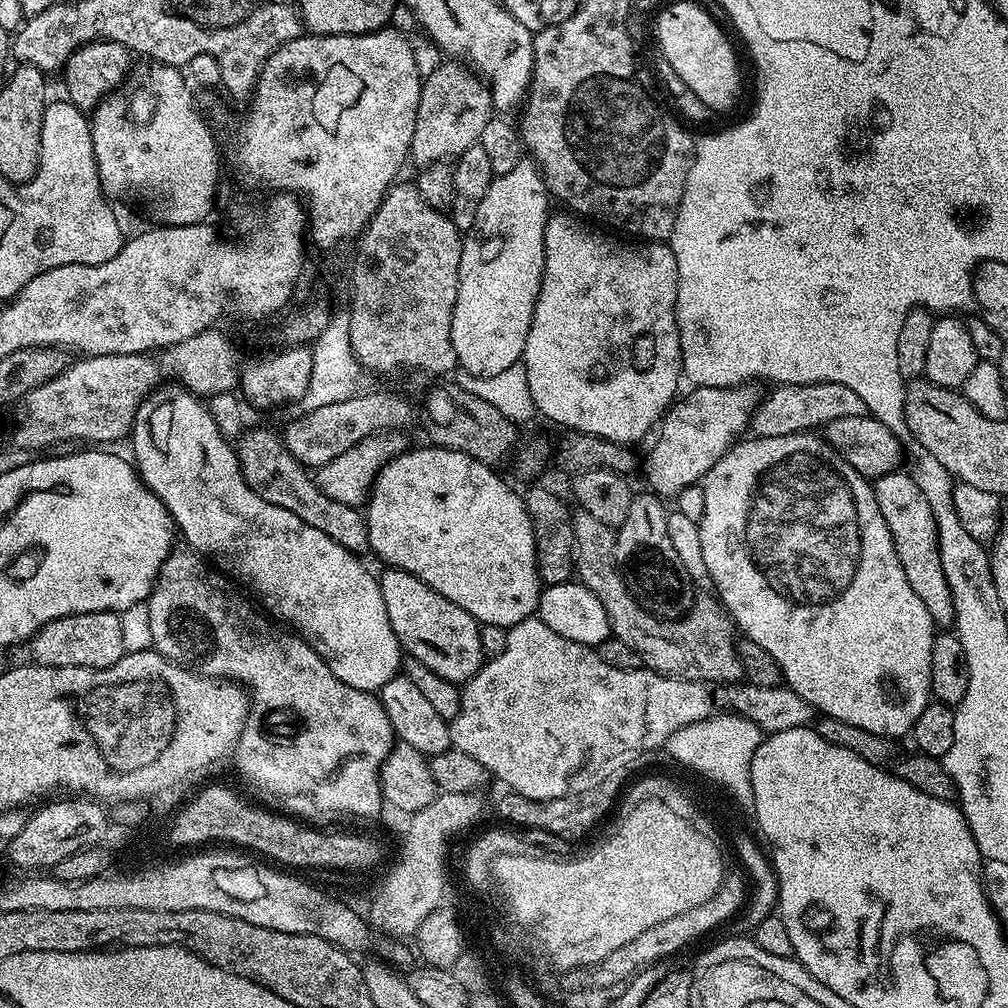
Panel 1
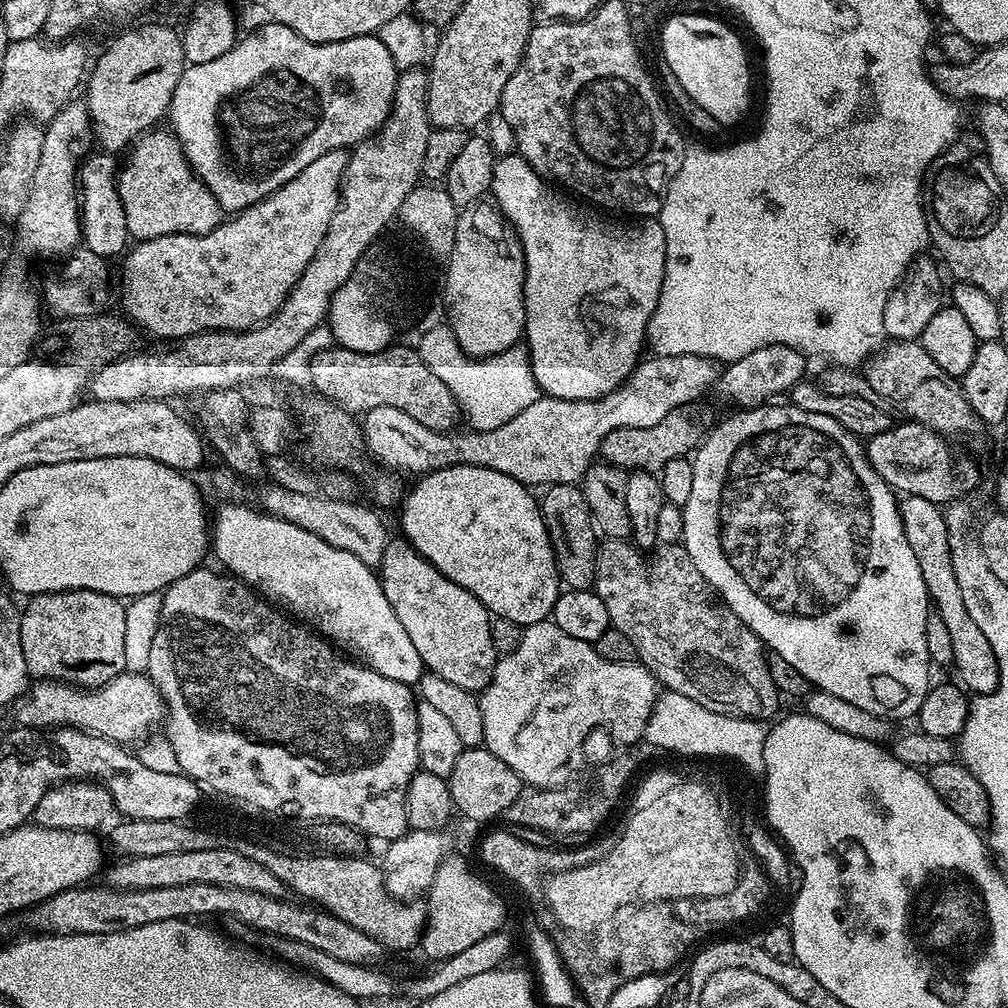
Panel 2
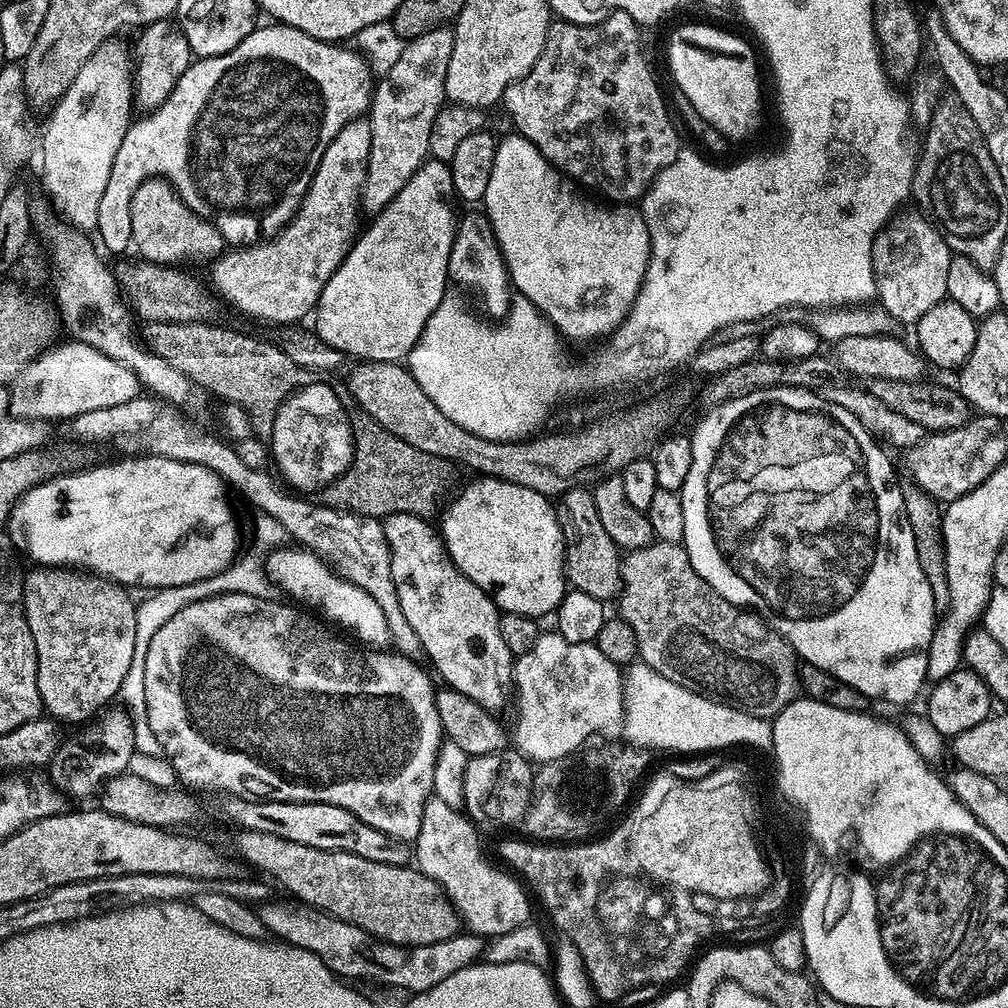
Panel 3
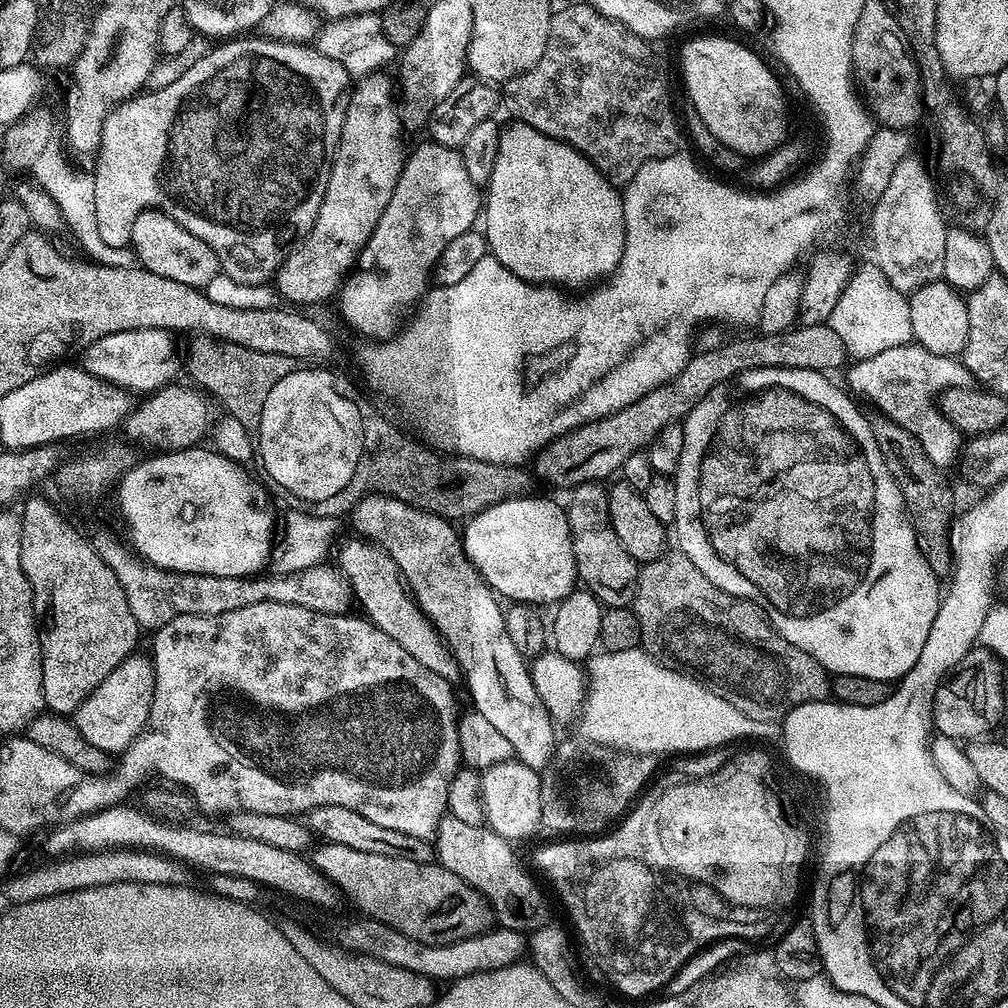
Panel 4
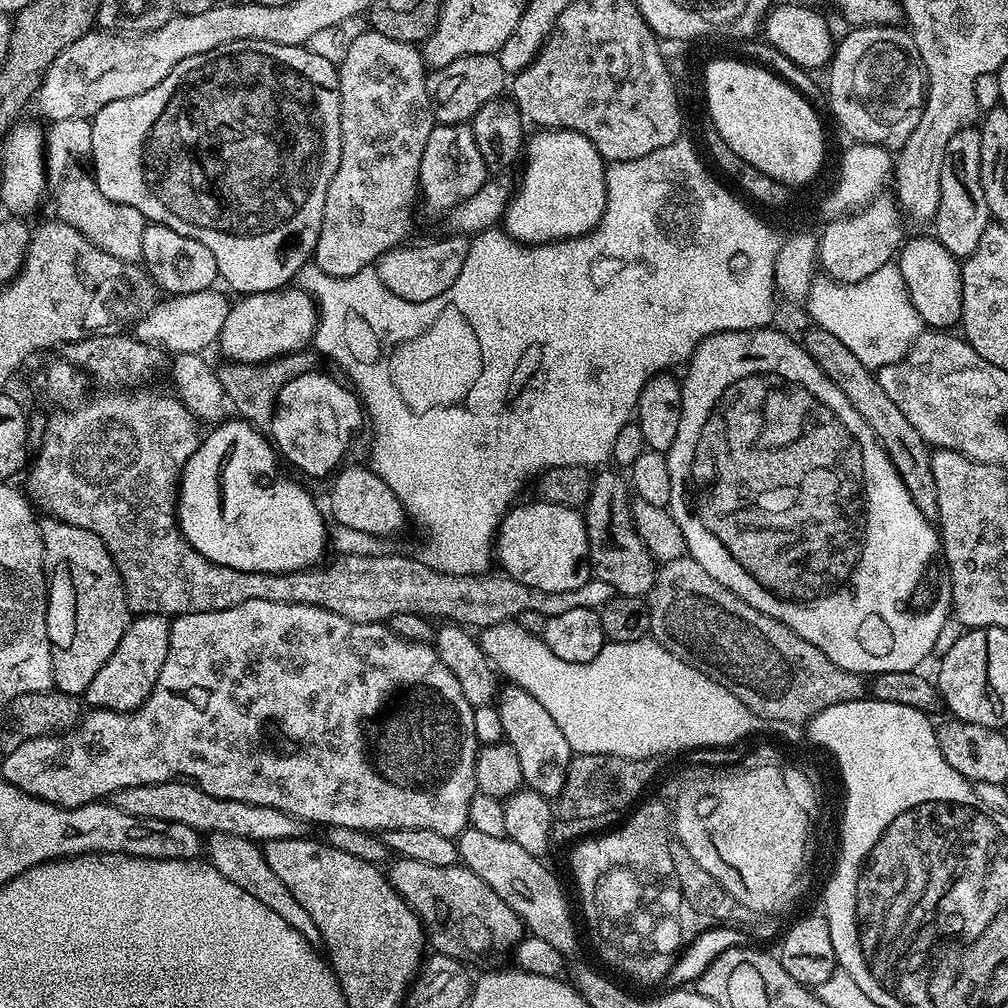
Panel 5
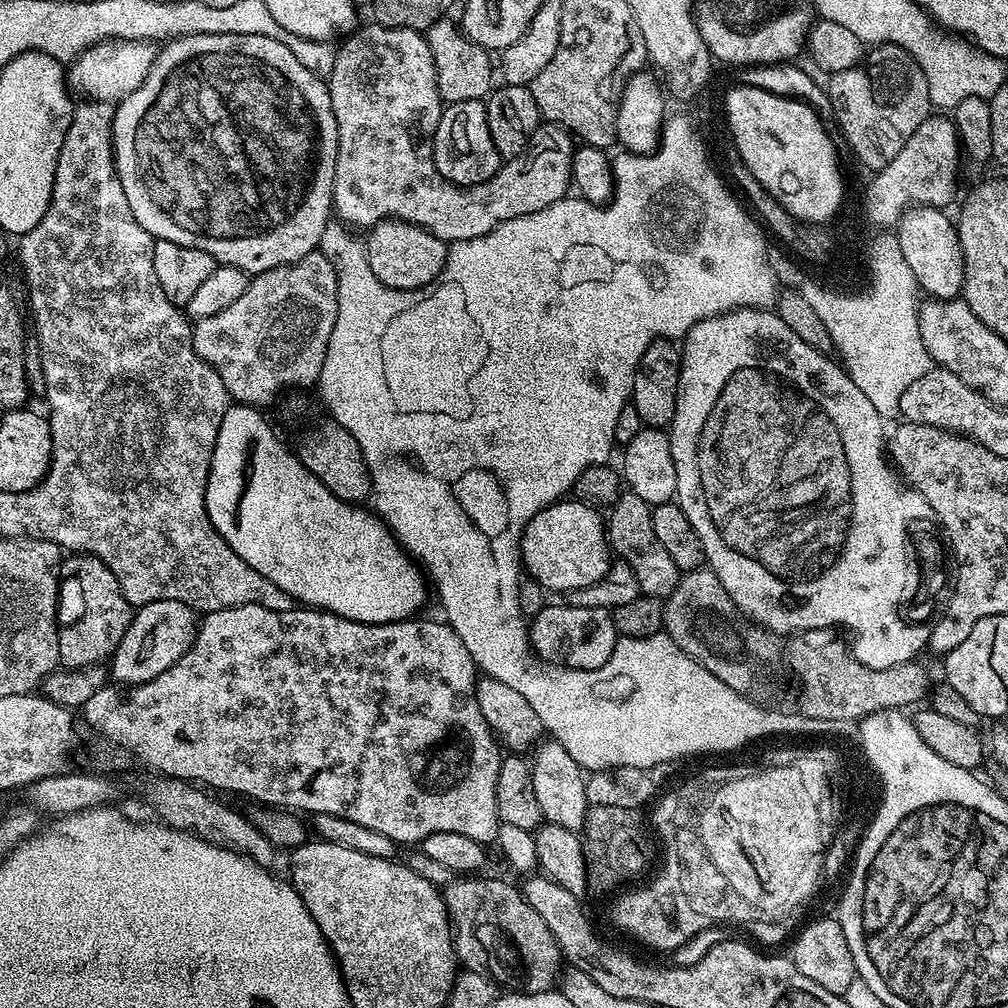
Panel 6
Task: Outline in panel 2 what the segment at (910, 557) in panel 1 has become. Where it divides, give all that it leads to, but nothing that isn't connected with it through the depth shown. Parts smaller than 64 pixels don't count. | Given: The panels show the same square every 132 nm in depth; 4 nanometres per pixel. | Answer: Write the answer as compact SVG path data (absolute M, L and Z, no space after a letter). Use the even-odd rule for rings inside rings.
M904 496L899 501L899 506L906 540L910 542L910 550L914 550L914 558L918 558L919 570L922 572L931 605L941 614L943 623L950 630L951 645L954 646L952 664L960 675L959 683L969 693L989 696L998 686L998 658L994 658L990 642L982 635L982 630L974 623L974 618L970 618L970 613L964 605L962 591L952 567L949 534L943 509L921 496Z

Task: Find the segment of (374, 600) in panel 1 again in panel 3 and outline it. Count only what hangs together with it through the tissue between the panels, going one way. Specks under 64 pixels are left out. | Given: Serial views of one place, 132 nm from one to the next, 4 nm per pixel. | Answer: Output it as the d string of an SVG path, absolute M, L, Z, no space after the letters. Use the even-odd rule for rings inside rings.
M307 550L296 551L300 552L277 553L267 561L266 571L272 582L278 585L279 591L281 593L289 592L293 596L293 598L291 597L293 601L301 600L301 602L296 601L301 605L309 604L309 606L304 606L311 609L313 613L319 614L325 621L349 628L353 632L351 635L361 645L387 645L390 637L385 626L385 619L382 618L382 612L378 610L378 604L374 602L374 598L370 598L358 586L351 584L349 580L343 580L337 576L316 553Z

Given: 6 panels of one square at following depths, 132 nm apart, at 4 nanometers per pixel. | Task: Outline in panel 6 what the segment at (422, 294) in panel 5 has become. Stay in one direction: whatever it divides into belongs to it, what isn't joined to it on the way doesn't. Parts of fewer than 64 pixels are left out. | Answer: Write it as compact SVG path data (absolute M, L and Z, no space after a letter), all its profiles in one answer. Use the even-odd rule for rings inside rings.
M391 218L380 220L372 225L367 236L368 265L374 278L378 278L378 282L387 288L397 288L403 292L424 290L444 271L449 245L416 224Z

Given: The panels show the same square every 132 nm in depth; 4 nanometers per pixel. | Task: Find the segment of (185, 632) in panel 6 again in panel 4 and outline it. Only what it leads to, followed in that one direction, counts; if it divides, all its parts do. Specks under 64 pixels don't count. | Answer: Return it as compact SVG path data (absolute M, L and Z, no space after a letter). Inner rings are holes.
M133 654L124 659L85 700L77 706L74 713L74 723L82 737L90 746L107 754L123 753L130 747L140 733L148 727L150 706L154 702L154 686L156 685L156 671L152 665L151 655Z

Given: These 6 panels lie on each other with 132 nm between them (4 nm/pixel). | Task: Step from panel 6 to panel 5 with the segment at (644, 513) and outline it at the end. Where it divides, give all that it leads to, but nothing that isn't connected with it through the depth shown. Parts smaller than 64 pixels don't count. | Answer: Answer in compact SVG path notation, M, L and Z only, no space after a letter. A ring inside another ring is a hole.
M597 471L592 477L590 498L584 503L582 509L586 538L588 539L588 563L591 575L597 580L607 582L612 587L613 593L622 596L647 597L649 590L652 589L652 583L656 580L658 564L646 550L642 538L638 538L638 534L632 525L632 500L630 499L629 481L625 477L623 480L619 476L619 474L621 475L619 471L616 471L617 473L599 472Z

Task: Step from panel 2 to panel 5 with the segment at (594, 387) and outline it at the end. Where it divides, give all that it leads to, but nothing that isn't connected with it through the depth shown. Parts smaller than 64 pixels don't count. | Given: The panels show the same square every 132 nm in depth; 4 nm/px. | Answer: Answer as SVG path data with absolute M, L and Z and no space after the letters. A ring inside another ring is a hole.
M540 130L535 133L537 136L527 141L526 156L528 152L528 161L524 164L524 173L520 176L520 184L515 185L514 195L508 201L508 209L504 211L504 219L502 221L503 231L507 232L514 240L519 240L525 246L533 244L550 244L557 240L570 240L574 236L582 236L586 232L592 231L596 223L602 218L604 207L606 206L606 182L604 181L604 169L606 162L598 154L598 150L594 150L594 146L582 134L577 132L565 132L563 130Z

